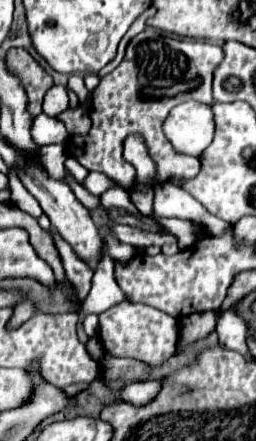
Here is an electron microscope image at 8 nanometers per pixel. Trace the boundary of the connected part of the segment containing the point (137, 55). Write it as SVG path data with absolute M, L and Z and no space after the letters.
M144 29L126 47L124 61L92 91L92 129L82 137L80 157L74 157L84 169L100 171L124 187L132 187L136 175L134 167L122 157L122 141L130 133L144 135L150 157L154 157L160 183L174 175L192 179L200 173L200 161L194 157L184 157L166 139L162 123L172 107L194 99L204 105L212 105L212 69L222 61L224 51L218 45L206 41L180 41L158 29Z

